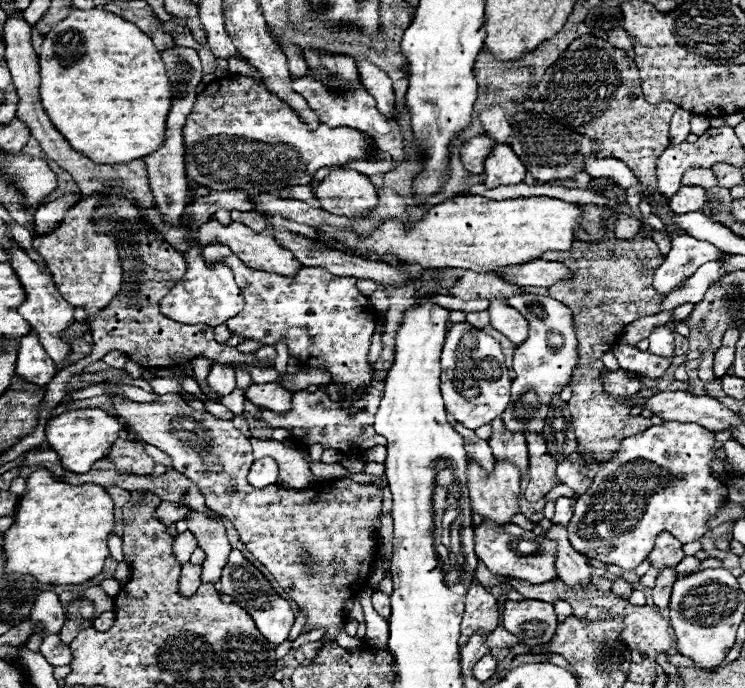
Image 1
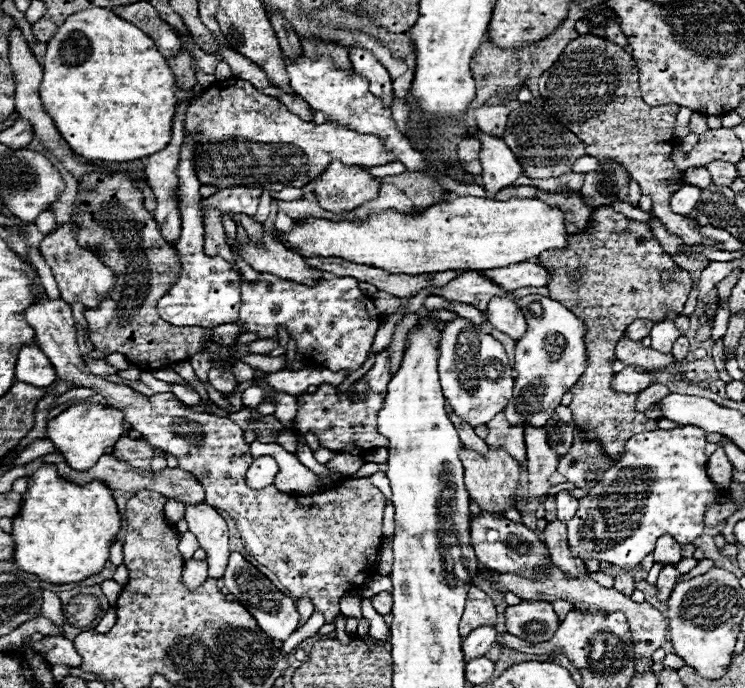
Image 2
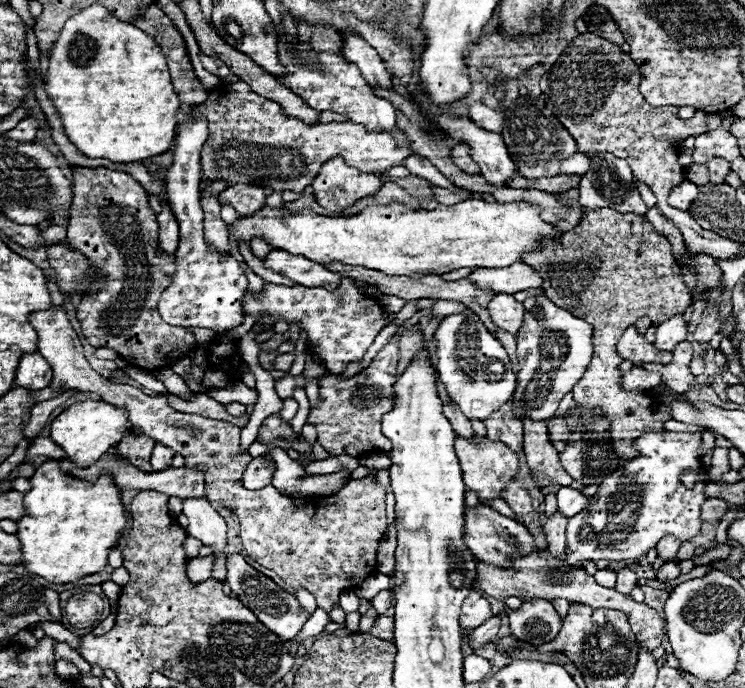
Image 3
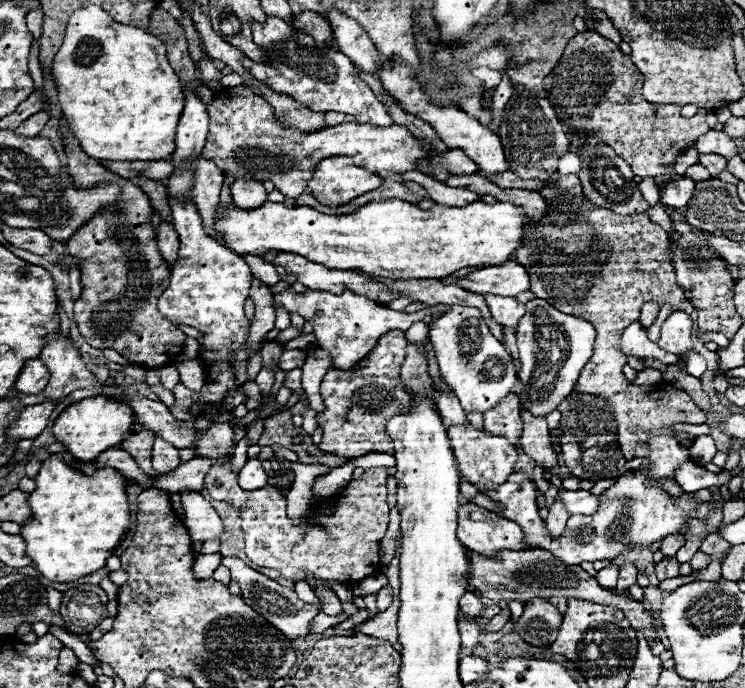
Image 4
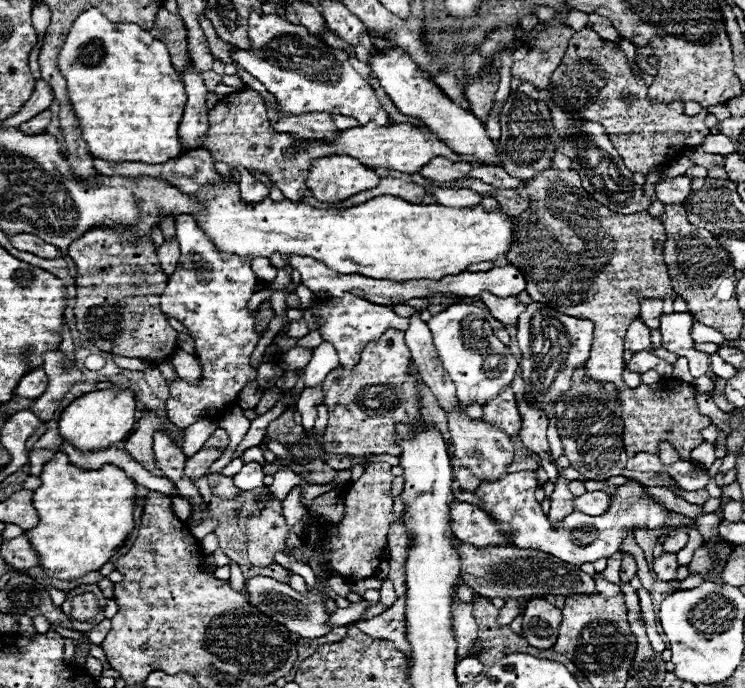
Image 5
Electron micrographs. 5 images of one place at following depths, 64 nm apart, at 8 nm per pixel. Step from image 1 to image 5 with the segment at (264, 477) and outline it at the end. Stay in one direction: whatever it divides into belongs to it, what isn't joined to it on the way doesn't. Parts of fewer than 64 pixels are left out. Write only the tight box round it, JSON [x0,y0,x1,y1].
[234,462,264,490]

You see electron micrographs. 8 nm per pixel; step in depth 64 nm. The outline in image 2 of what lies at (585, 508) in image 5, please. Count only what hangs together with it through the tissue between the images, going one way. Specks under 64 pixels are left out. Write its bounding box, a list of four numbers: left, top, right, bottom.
[556,490,578,522]

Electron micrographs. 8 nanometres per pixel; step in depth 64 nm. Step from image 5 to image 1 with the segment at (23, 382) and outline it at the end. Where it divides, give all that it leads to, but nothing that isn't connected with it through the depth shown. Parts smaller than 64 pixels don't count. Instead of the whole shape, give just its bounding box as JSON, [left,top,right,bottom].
[16,330,56,386]

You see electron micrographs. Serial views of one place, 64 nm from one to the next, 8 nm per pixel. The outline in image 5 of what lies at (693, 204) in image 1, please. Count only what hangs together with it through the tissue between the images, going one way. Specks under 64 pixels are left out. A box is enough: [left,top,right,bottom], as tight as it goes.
[656,176,692,204]

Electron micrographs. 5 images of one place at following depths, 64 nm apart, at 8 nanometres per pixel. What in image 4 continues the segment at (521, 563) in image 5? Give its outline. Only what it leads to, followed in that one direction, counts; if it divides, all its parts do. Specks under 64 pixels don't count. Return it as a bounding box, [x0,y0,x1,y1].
[470,548,660,646]

